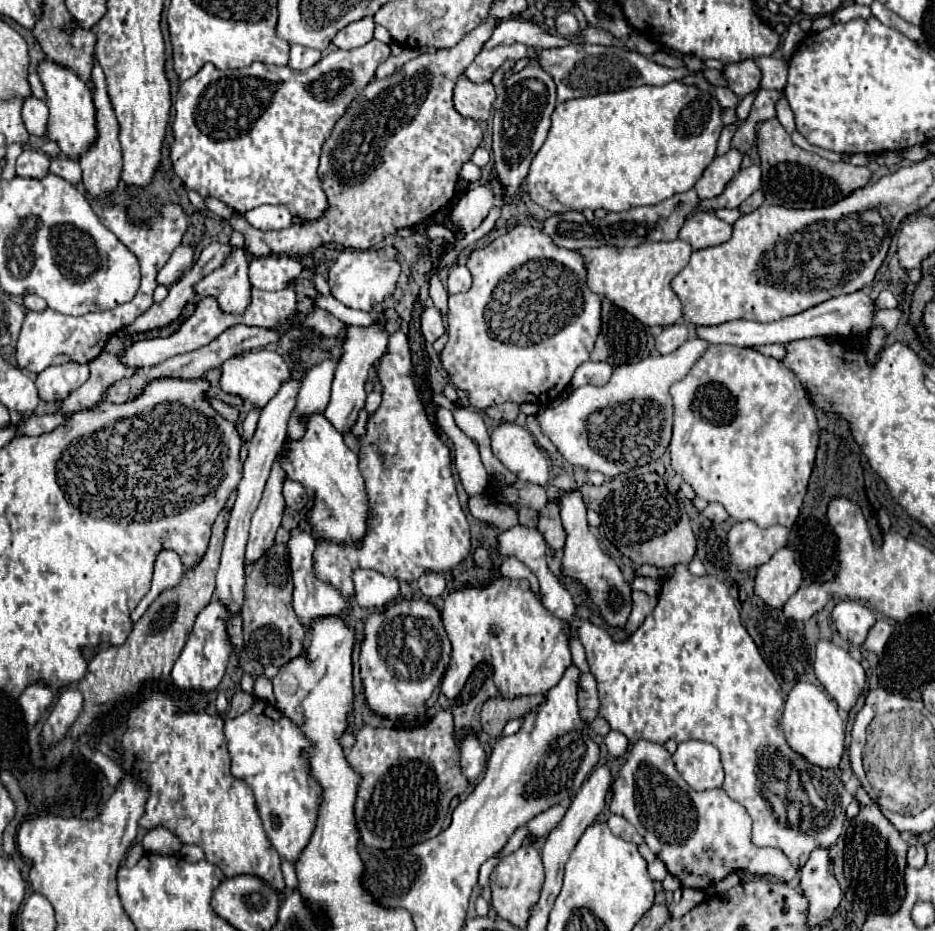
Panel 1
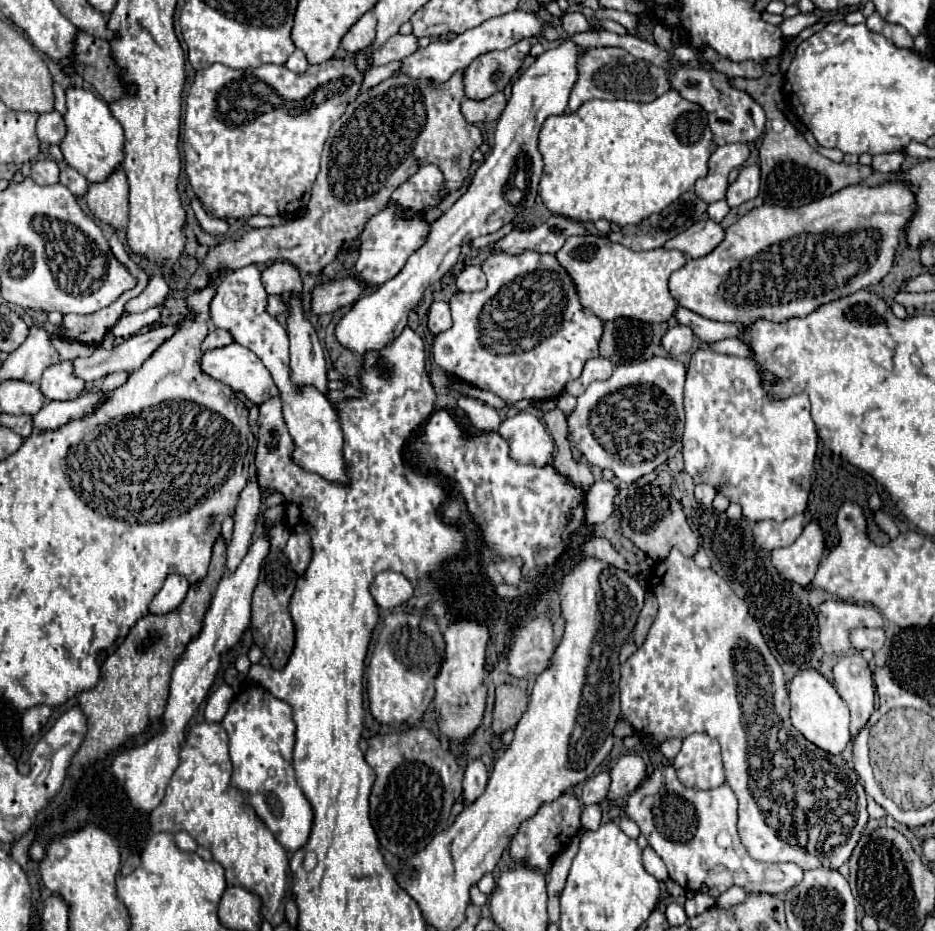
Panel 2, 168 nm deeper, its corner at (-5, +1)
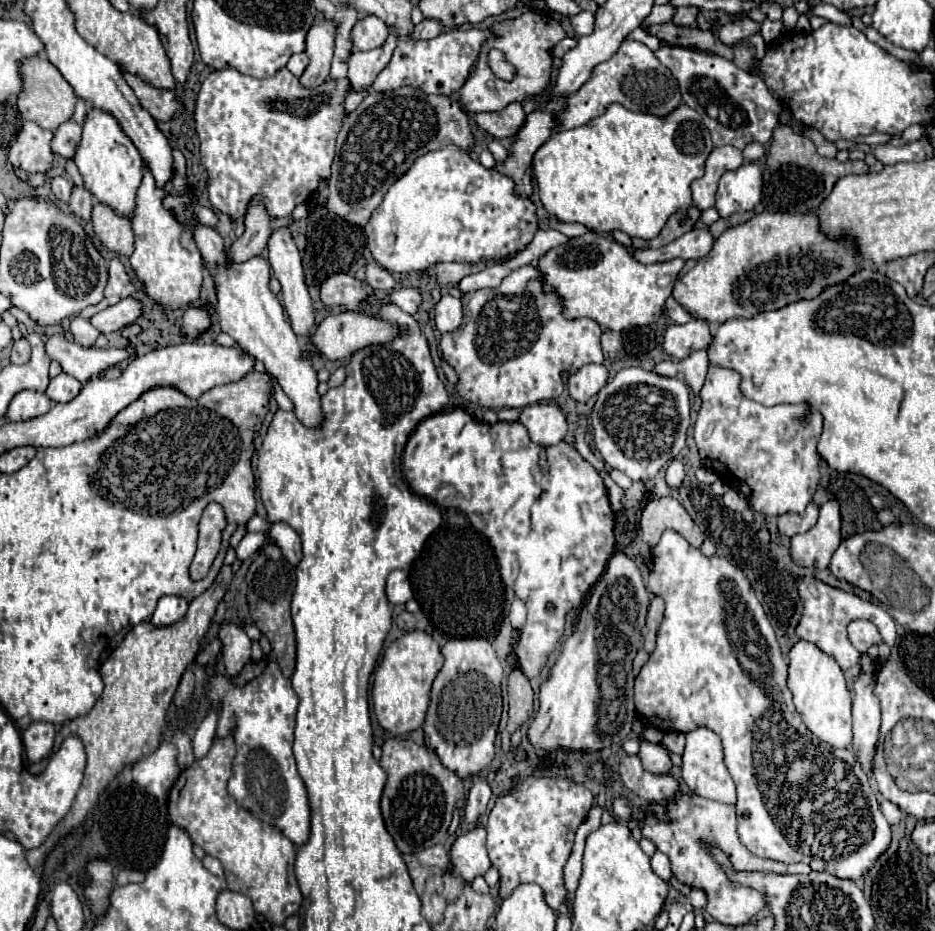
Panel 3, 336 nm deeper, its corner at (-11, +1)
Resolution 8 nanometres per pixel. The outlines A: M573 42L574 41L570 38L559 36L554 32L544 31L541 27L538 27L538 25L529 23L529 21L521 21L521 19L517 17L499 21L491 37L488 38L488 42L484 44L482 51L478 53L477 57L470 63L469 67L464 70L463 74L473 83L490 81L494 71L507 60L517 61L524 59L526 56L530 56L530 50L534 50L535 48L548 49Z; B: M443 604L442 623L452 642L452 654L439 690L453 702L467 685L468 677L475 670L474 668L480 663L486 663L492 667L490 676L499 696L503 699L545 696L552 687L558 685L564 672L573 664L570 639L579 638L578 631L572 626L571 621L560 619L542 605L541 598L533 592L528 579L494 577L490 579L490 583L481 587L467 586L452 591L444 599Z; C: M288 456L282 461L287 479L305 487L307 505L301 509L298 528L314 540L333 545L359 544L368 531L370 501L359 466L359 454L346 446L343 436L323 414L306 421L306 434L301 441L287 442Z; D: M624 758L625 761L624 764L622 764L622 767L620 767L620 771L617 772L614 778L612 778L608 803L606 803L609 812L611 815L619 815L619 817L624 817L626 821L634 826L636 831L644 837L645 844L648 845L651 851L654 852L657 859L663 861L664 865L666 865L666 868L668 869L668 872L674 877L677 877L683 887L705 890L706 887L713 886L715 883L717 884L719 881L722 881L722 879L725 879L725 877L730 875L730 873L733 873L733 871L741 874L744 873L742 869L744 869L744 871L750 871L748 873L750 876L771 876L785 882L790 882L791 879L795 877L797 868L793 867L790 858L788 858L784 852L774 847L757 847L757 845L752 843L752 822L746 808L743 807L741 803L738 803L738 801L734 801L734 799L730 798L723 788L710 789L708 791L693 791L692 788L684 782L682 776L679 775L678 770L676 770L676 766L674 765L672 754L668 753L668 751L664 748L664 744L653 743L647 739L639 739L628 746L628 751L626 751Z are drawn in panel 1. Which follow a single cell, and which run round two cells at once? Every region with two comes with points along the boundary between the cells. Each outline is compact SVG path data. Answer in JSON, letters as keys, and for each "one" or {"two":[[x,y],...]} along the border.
{"A":{"two":[[484,48],[498,44],[521,42],[530,49]]},"B":"one","C":"one","D":"one"}

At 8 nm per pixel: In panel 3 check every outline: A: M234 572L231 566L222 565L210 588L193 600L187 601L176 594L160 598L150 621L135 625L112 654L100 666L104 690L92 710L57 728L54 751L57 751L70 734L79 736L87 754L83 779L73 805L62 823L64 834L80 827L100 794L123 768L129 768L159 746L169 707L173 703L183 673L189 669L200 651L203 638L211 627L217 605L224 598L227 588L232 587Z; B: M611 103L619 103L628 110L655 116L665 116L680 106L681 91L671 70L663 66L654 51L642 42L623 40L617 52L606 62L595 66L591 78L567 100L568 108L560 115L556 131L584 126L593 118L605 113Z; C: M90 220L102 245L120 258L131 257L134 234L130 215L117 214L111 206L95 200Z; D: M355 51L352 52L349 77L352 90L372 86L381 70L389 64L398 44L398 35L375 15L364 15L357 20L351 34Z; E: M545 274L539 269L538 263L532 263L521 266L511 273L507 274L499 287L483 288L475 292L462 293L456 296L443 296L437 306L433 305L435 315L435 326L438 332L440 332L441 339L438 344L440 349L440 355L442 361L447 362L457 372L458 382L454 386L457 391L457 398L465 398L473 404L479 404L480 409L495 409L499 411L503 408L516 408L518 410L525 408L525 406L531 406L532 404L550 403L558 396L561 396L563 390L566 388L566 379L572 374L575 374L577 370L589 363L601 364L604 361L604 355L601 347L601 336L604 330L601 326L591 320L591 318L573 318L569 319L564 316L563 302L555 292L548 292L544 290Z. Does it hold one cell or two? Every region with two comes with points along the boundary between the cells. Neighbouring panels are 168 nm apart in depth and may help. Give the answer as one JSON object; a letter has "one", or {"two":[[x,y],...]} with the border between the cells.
{"A":{"two":[[190,601],[188,608],[177,621],[167,625],[155,625],[149,621]]},"B":"one","C":"one","D":{"two":[[389,28],[384,41],[380,45],[371,49],[355,51]]},"E":{"two":[[459,295],[462,309],[461,322],[454,330],[441,333]]}}

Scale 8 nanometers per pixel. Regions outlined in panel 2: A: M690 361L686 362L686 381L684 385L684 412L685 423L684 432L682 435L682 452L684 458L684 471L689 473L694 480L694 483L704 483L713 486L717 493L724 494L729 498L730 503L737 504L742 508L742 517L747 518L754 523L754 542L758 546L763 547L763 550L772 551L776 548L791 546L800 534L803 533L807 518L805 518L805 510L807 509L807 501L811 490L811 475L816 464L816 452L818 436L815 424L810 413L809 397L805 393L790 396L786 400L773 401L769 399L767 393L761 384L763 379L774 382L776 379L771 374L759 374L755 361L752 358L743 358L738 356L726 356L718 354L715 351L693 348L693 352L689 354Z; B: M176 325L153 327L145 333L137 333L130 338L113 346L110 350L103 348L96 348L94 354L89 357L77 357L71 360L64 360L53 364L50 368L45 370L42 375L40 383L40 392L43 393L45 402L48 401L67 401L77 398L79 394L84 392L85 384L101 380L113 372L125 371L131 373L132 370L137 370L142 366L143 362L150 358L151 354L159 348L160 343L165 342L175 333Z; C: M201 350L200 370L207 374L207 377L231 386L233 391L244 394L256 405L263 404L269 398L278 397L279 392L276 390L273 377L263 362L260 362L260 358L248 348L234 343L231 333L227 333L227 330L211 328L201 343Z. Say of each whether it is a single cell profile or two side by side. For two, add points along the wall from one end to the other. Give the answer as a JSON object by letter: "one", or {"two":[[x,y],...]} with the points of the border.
{"A":{"two":[[804,513],[796,513],[780,522],[774,519],[762,519],[754,523]]},"B":{"two":[[72,361],[73,373],[86,382]]},"C":{"two":[[233,343],[217,346],[202,351]]}}

